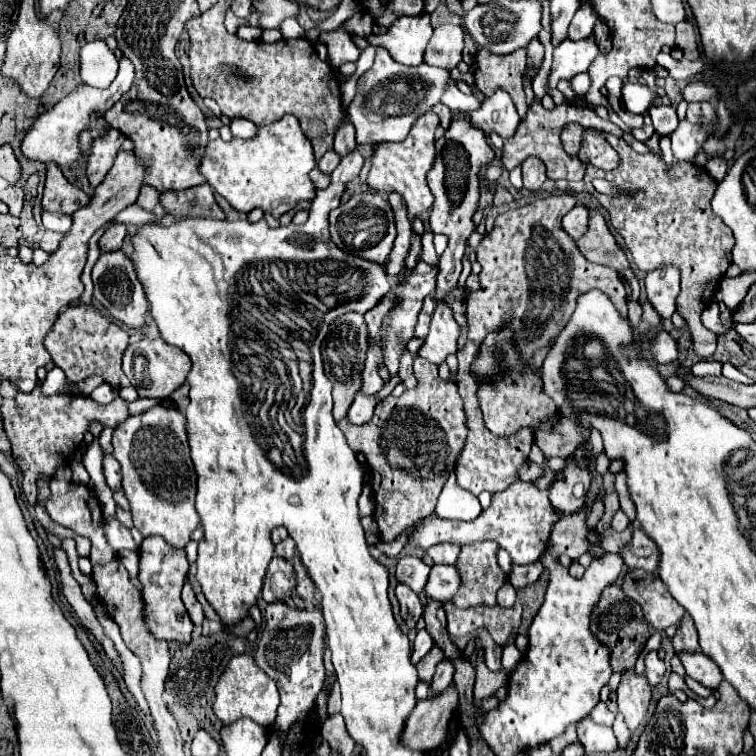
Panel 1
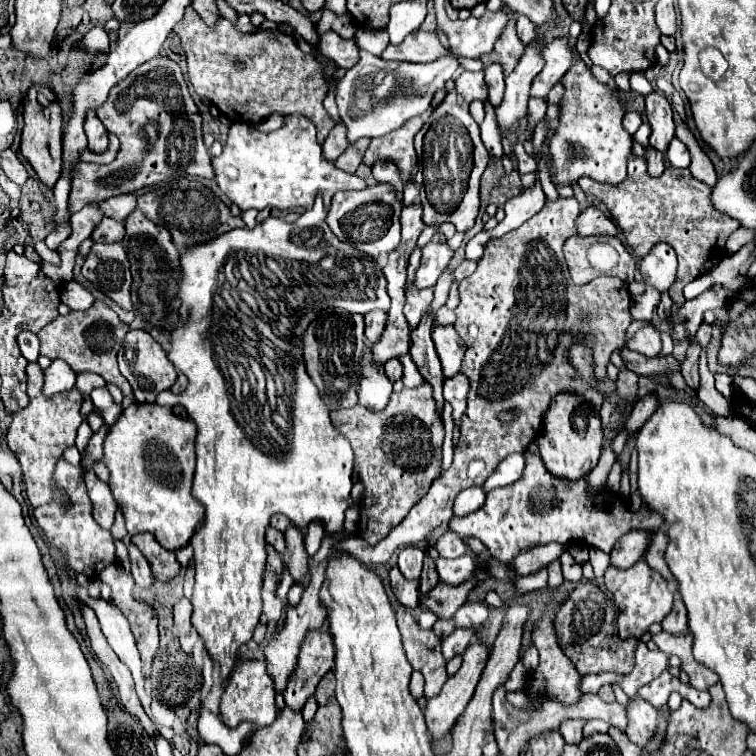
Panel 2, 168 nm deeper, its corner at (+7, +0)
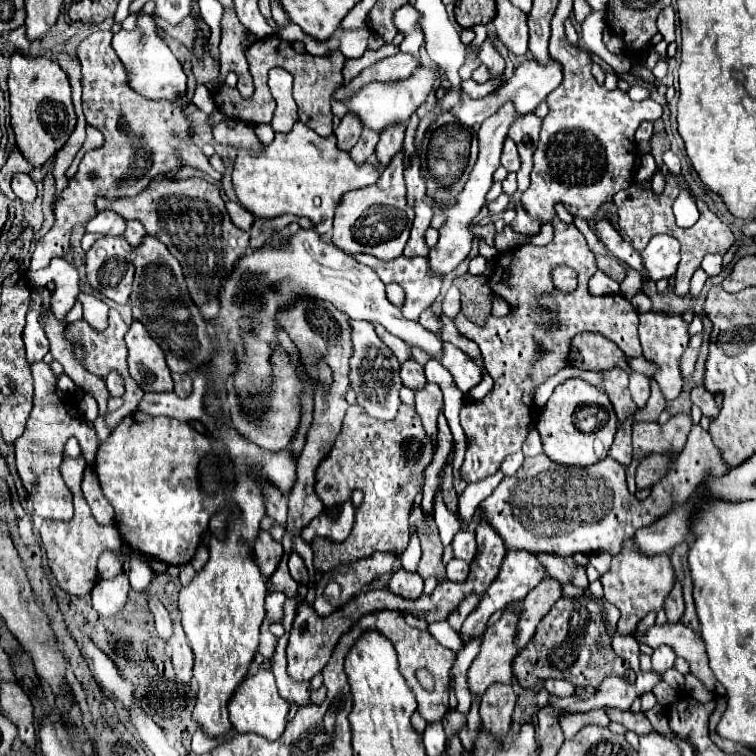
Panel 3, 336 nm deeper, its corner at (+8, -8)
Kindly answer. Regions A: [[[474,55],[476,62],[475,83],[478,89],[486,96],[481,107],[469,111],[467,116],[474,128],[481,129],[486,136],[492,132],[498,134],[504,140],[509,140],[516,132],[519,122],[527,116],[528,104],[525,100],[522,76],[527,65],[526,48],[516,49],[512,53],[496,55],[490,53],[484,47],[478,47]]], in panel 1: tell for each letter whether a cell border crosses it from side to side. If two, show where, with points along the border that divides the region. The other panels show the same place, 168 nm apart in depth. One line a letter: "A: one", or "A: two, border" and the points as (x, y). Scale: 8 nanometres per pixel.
A: two, border (486, 98), (498, 87), (502, 87), (510, 96), (521, 119)

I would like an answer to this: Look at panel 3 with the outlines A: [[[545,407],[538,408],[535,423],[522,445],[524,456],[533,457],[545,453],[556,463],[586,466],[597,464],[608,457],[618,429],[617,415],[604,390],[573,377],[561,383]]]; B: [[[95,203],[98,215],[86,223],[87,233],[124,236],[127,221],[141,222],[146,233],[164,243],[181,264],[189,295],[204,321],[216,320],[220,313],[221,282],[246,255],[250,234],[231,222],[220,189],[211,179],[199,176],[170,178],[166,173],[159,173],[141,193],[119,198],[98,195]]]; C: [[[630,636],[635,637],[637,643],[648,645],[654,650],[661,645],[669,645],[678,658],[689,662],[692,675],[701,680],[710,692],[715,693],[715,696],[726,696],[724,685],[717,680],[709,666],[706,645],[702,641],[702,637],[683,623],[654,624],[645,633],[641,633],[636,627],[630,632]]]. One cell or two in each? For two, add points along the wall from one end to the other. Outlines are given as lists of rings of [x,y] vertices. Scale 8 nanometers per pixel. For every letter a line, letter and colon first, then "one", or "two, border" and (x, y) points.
A: two, border (534, 424), (540, 438), (544, 452)
B: two, border (98, 212), (104, 209), (111, 209), (127, 220)
C: one

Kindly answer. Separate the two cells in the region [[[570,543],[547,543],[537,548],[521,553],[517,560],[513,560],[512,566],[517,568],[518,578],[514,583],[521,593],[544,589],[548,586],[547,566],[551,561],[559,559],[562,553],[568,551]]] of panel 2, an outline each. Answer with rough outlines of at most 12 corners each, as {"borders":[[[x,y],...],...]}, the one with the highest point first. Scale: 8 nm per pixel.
{"borders":[[[547,543],[521,553],[512,566],[526,576],[559,559],[570,543]],[[543,568],[518,576],[514,585],[519,592],[544,589],[549,575]]]}

